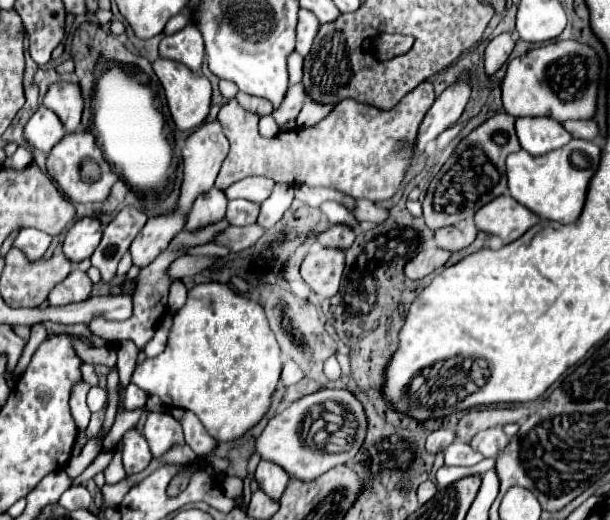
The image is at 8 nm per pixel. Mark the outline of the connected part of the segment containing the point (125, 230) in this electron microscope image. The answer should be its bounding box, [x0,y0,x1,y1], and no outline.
[90,206,147,282]

